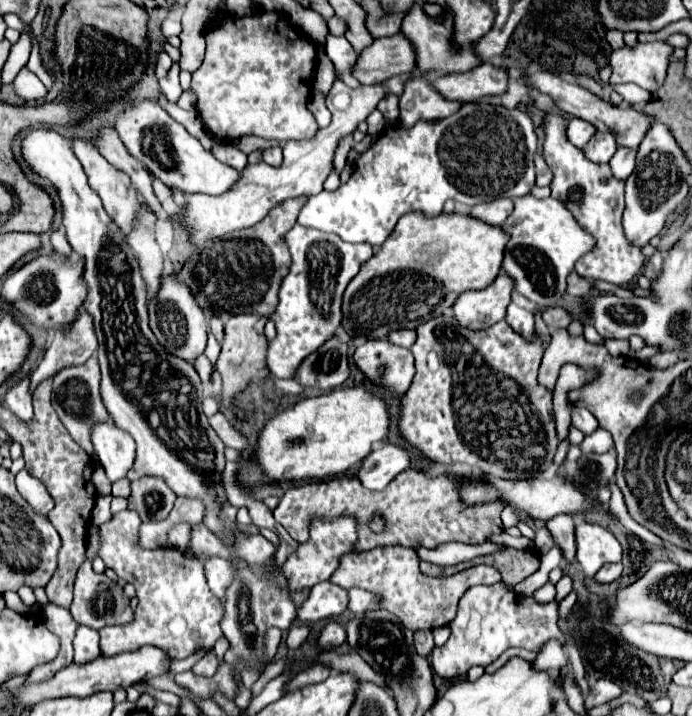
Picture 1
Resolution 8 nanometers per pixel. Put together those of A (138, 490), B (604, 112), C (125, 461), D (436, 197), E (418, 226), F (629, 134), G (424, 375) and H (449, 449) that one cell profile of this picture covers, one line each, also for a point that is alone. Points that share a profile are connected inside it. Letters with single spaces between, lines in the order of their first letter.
A
B F
C
D
E
G H

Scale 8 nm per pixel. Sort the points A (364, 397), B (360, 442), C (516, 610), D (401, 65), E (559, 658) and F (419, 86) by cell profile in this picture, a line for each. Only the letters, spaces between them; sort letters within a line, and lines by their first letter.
A B
C
D
E
F

